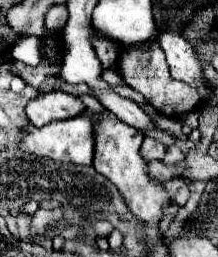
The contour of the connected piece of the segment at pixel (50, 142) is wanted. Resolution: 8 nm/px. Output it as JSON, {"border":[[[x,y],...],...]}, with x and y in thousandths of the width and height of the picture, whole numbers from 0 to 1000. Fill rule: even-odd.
{"border":[[[353,451],[326,467],[216,482],[197,498],[161,498],[151,482],[124,482],[106,498],[96,568],[124,591],[151,591],[170,607],[206,607],[261,630],[335,630],[335,638],[408,646],[427,630],[427,591],[436,591],[436,490],[445,482],[454,467],[436,451]]]}

